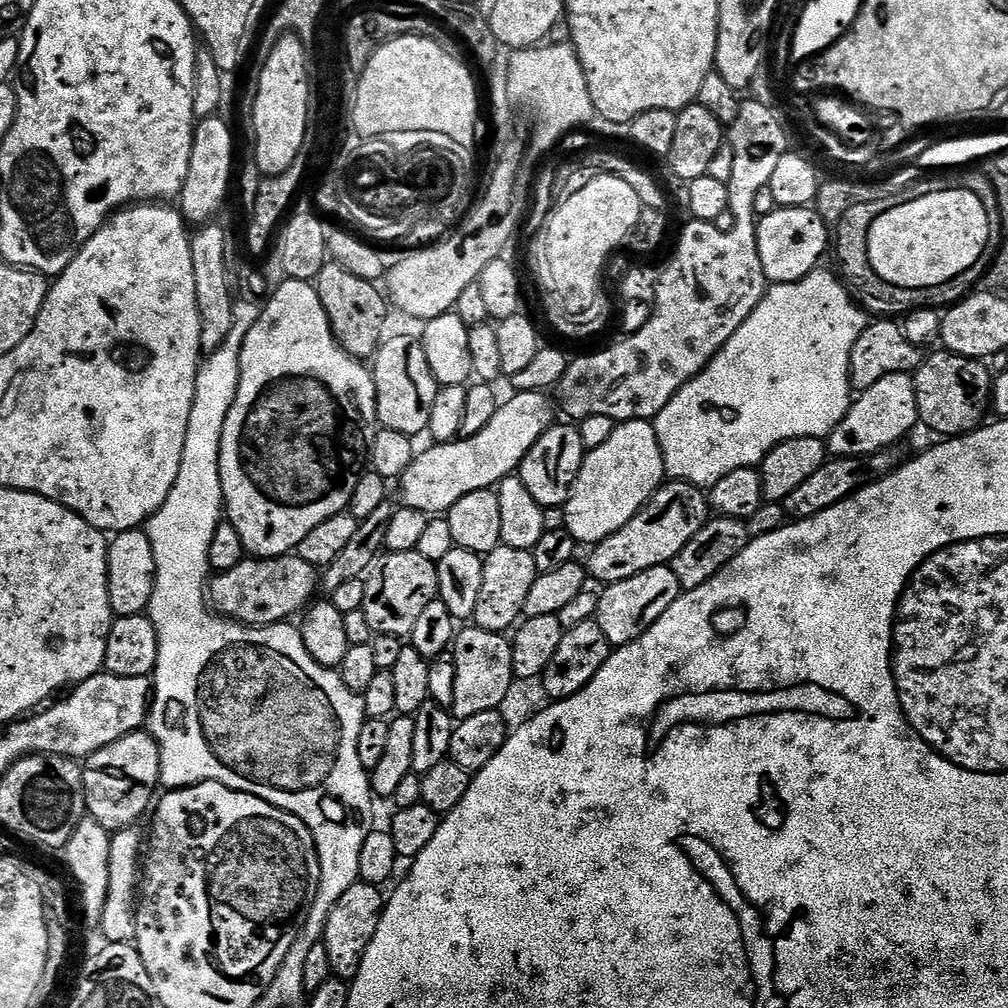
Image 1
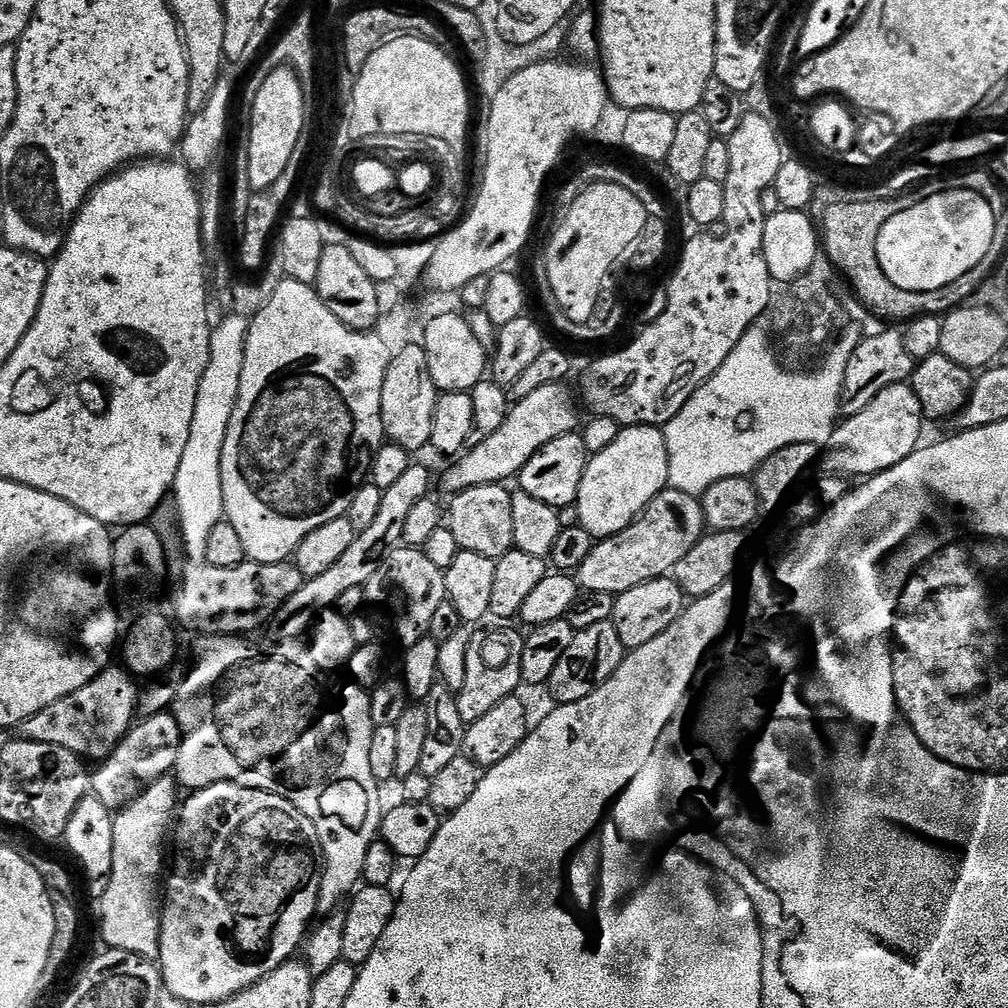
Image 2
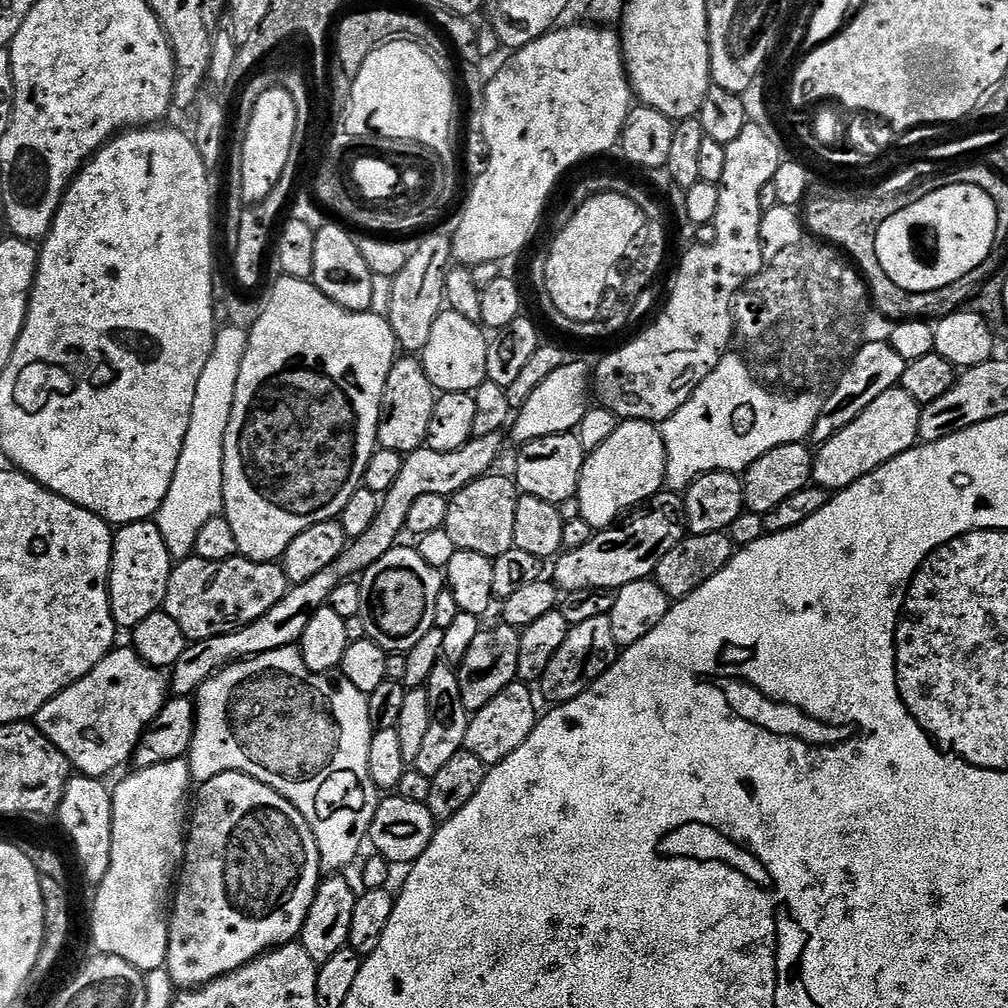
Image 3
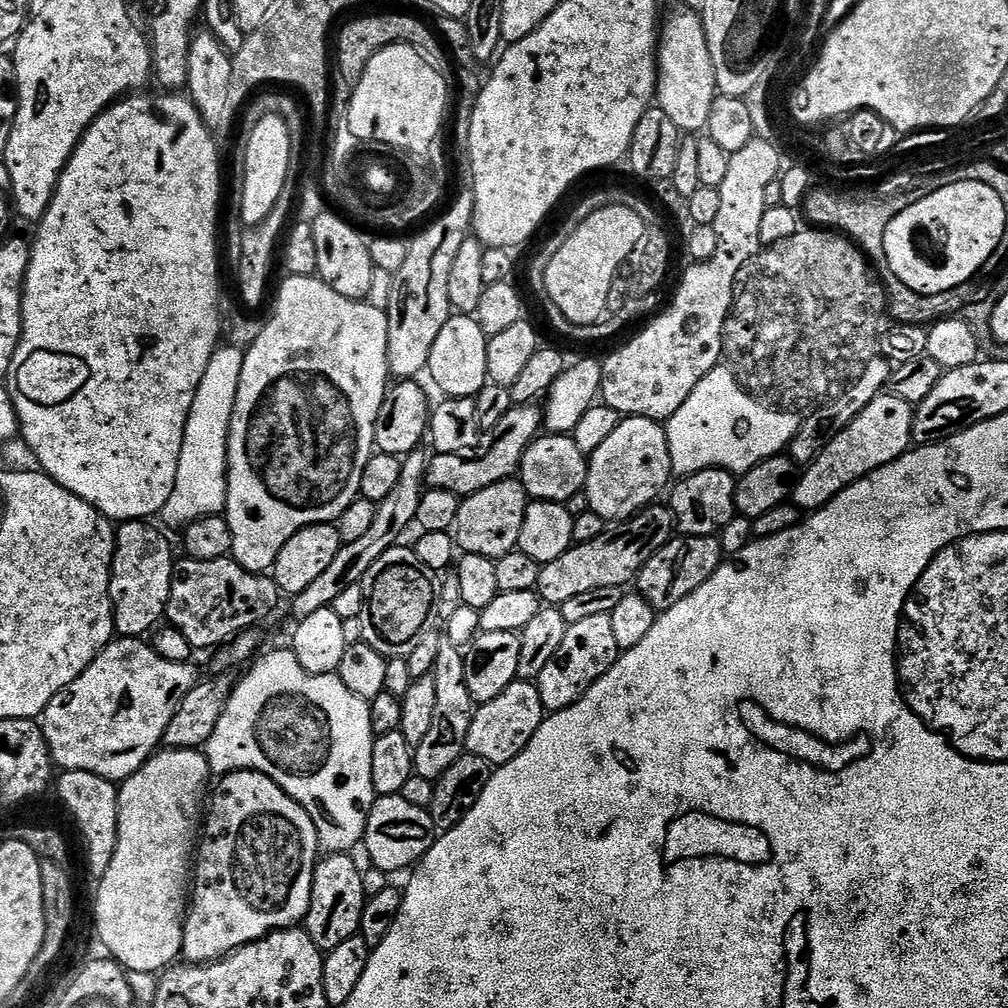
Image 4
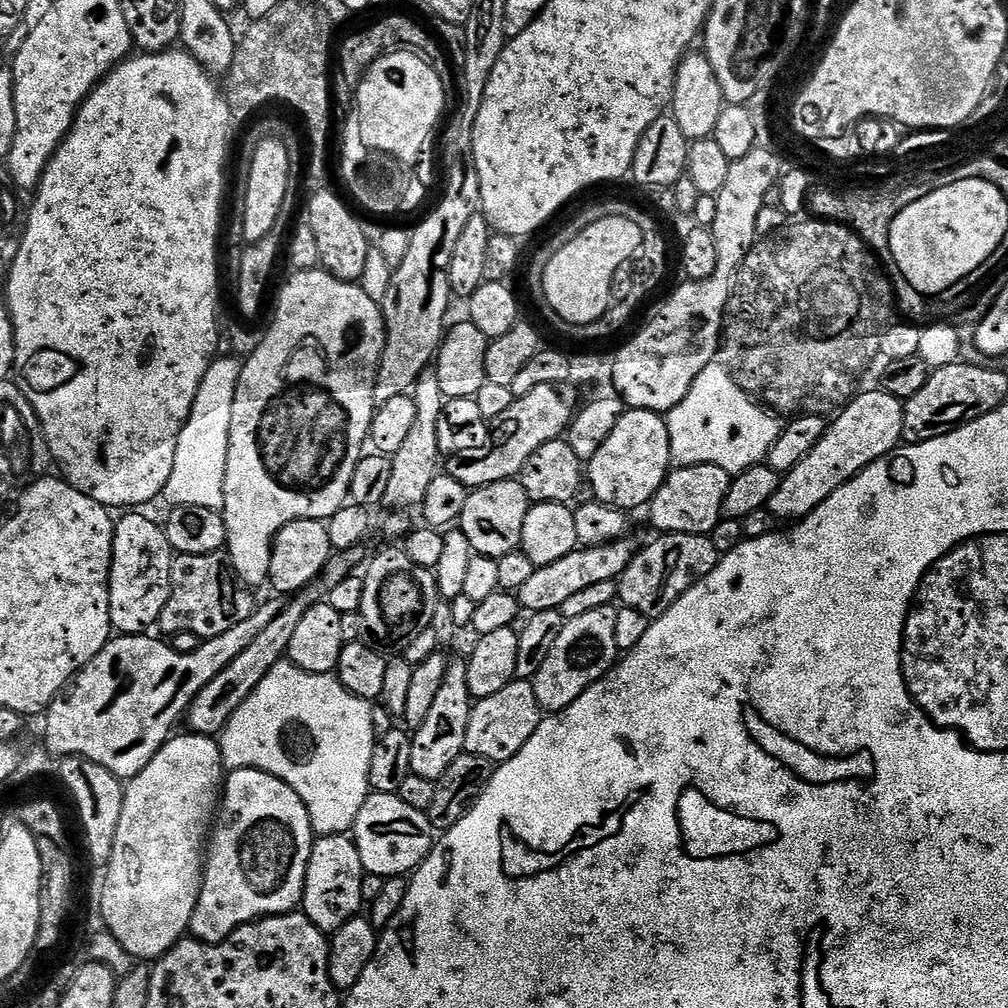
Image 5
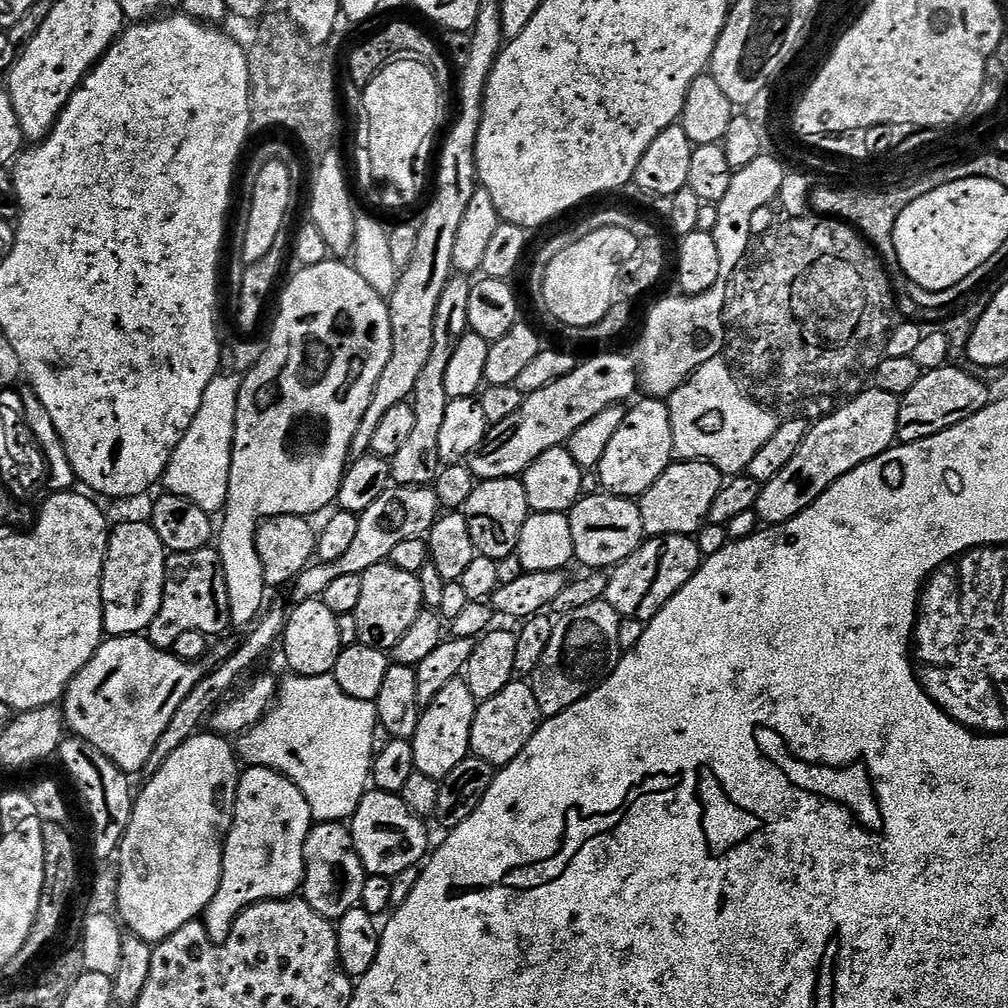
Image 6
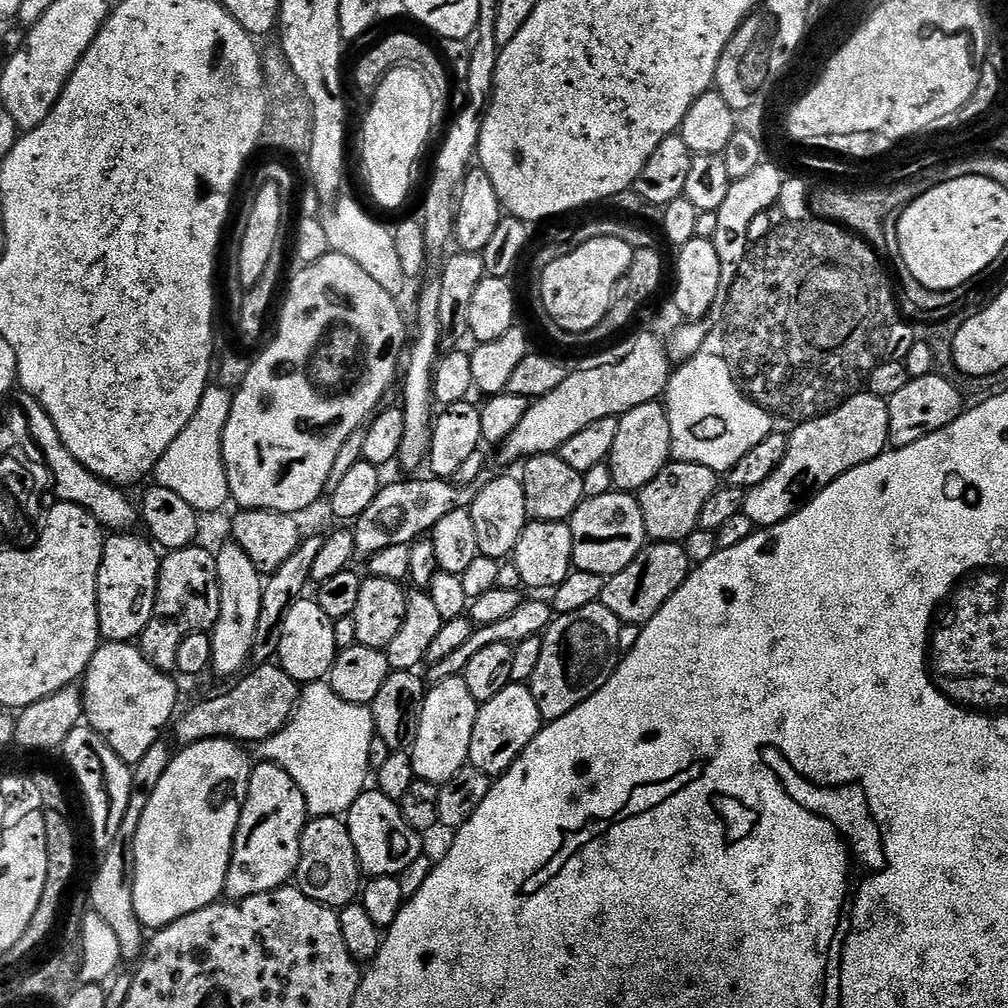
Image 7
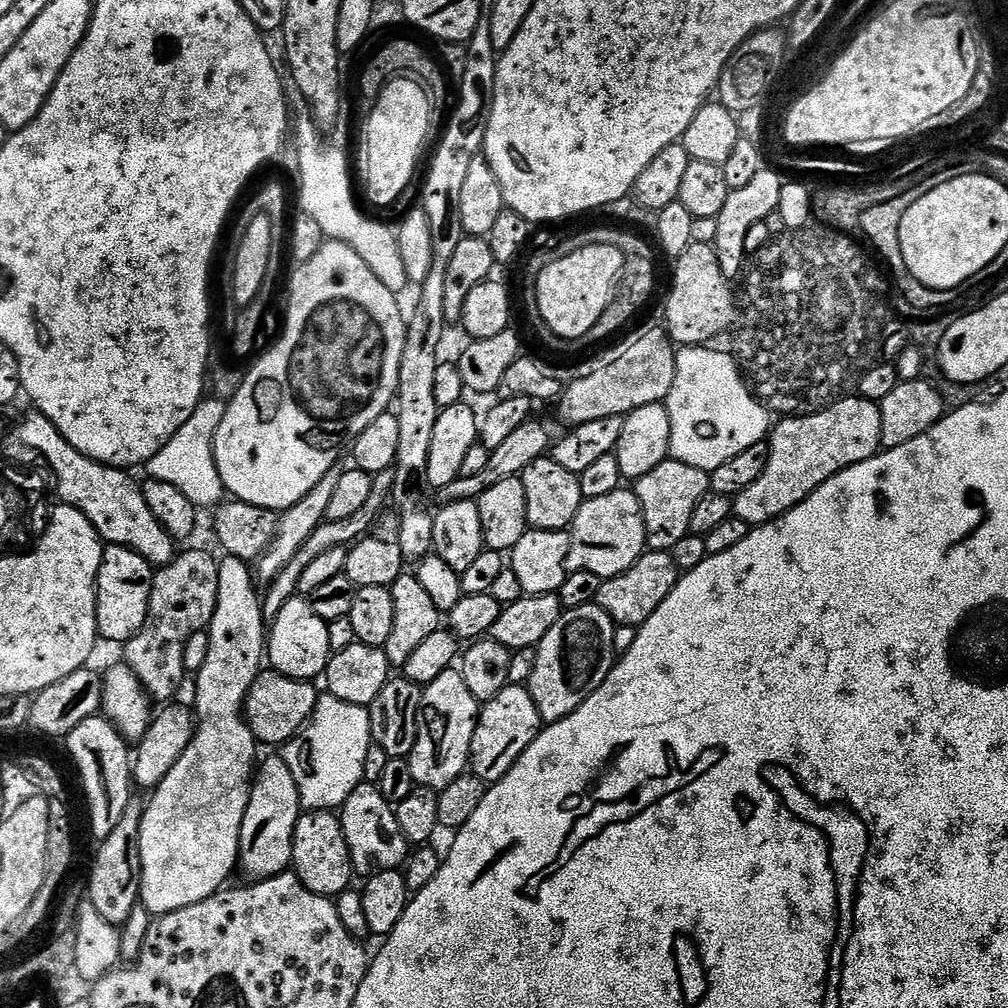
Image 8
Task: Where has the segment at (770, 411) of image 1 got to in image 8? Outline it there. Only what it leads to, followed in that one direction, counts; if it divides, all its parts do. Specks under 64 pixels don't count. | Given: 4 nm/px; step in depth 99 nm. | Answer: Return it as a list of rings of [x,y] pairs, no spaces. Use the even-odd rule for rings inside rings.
[[[684,346],[676,354],[674,386],[670,390],[666,407],[670,414],[670,456],[673,460],[686,462],[698,470],[711,474],[718,466],[726,466],[730,458],[738,458],[742,450],[761,443],[769,435],[770,413],[740,377],[740,367],[727,351],[719,352],[716,346]]]

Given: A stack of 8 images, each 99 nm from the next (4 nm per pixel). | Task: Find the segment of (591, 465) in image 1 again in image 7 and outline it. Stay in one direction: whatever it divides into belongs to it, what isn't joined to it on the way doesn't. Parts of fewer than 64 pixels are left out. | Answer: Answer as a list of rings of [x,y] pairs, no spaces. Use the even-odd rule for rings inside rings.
[[[660,402],[634,406],[634,410],[630,410],[619,417],[619,422],[618,438],[614,438],[614,448],[611,454],[608,455],[606,464],[611,469],[611,483],[619,491],[636,494],[664,469],[665,464],[669,463],[670,457],[672,456],[672,439],[670,438],[668,409]]]

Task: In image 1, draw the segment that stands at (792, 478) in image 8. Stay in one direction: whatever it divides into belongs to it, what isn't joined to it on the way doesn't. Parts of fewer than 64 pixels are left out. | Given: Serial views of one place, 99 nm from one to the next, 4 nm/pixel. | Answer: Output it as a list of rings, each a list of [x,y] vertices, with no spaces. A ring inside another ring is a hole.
[[[906,372],[886,374],[882,382],[874,382],[874,386],[859,393],[848,405],[842,422],[826,437],[829,453],[836,458],[873,456],[883,448],[899,445],[899,440],[912,427],[917,427],[919,418],[915,379]]]

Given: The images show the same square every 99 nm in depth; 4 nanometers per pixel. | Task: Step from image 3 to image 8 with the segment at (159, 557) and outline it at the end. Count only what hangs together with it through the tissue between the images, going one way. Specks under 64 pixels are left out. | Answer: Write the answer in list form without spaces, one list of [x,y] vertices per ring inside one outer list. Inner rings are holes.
[[[108,544],[96,583],[96,631],[119,646],[127,645],[148,621],[154,565],[126,546]]]

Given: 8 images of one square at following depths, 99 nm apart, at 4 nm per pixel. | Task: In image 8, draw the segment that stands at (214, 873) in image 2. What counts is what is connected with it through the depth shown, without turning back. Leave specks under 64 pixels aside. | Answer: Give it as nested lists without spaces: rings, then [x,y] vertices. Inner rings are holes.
[[[280,754],[268,756],[265,760],[263,757],[252,781],[250,802],[246,806],[246,818],[242,822],[239,867],[245,868],[252,878],[269,878],[289,871],[296,827],[301,815],[300,791],[287,759]]]

